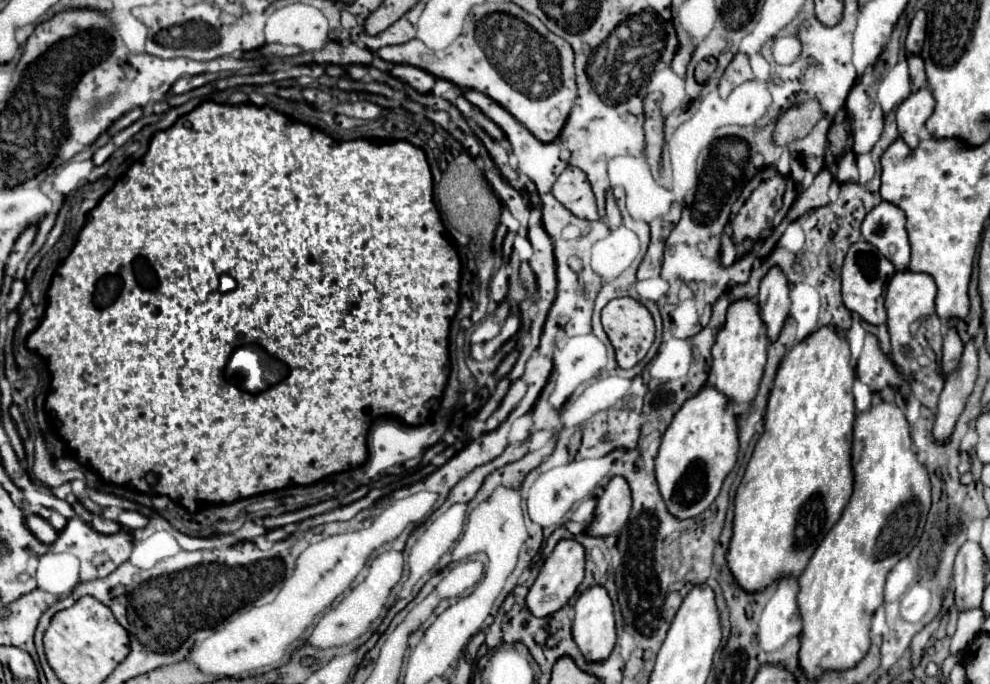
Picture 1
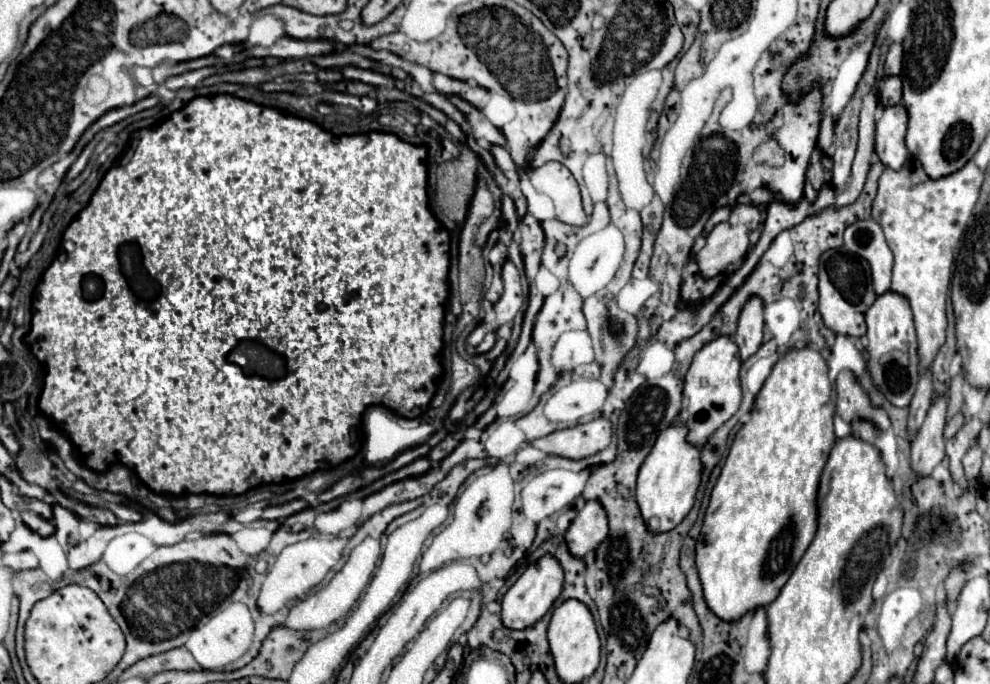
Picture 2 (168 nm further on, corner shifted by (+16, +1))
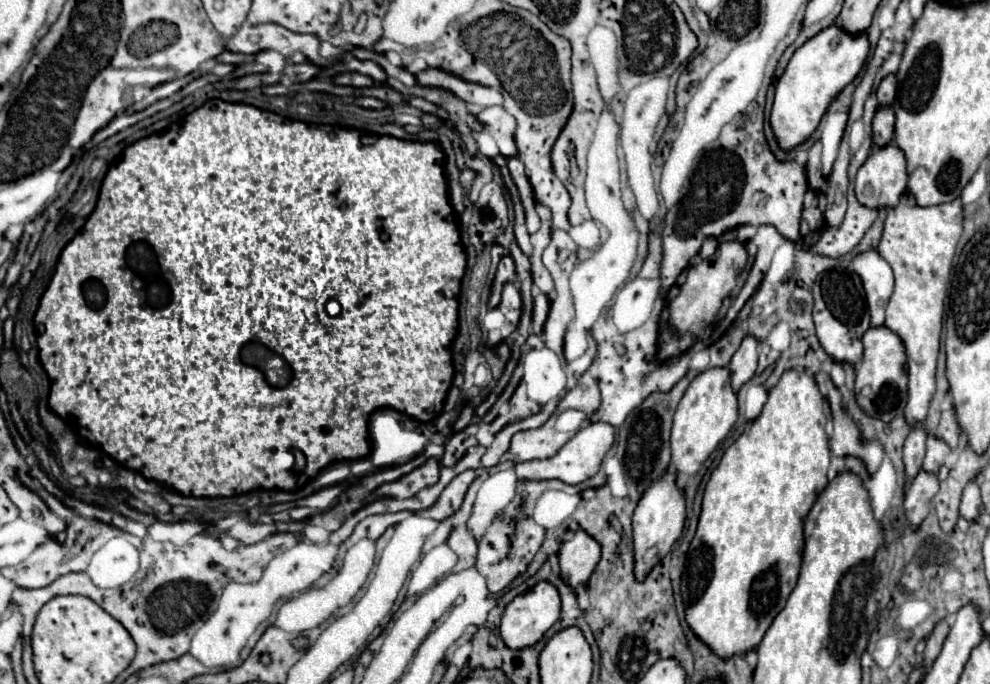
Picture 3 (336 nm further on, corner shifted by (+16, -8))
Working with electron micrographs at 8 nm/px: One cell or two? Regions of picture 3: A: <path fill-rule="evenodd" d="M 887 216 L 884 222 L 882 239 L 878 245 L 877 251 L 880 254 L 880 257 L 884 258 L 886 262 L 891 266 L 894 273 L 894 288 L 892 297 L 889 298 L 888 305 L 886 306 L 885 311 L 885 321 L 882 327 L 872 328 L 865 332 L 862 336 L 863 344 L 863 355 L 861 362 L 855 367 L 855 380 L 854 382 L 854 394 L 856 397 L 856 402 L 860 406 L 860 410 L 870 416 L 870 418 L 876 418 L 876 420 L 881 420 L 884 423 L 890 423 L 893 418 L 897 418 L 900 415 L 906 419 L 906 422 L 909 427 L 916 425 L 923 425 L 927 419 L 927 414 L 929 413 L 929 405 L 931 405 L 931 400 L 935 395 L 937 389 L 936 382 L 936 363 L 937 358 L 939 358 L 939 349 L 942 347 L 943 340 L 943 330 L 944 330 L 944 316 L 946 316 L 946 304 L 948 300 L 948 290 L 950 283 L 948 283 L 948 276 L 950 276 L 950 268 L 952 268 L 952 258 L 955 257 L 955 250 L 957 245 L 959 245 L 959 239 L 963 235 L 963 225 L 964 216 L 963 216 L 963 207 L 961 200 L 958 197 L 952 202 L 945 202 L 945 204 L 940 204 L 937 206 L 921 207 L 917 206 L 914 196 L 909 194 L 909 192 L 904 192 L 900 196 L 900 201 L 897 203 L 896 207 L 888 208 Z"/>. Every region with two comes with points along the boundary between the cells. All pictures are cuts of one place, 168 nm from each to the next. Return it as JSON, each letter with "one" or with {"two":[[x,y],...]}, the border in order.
{"A":{"two":[[883,325],[891,329],[903,343],[904,372],[907,375],[907,393],[903,414]]}}

